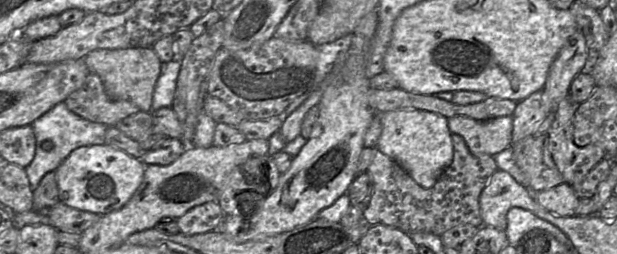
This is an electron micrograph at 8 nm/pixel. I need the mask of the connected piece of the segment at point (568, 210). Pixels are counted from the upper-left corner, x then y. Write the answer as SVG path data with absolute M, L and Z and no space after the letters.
M561 183L551 189L533 193L536 201L548 211L560 216L577 214L579 197L573 186Z

